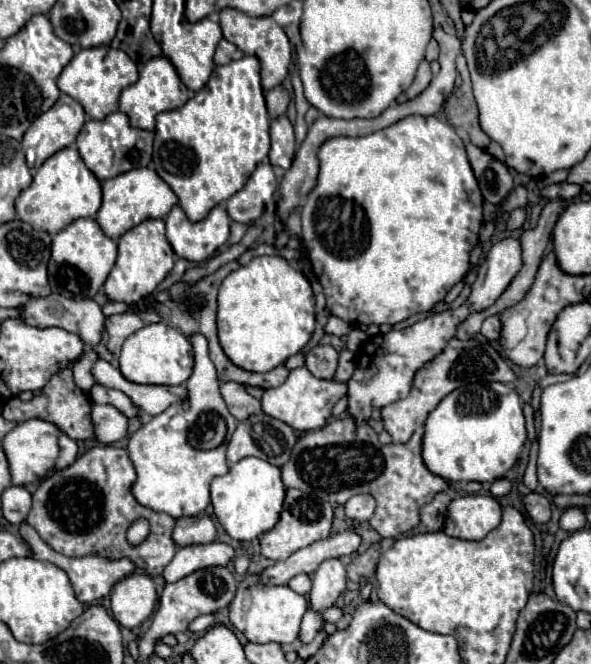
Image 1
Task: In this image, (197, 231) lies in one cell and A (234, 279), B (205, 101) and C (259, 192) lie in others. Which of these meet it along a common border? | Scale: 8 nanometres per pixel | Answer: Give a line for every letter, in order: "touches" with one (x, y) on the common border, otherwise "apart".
A: apart
B: touches (199, 220)
C: touches (227, 212)

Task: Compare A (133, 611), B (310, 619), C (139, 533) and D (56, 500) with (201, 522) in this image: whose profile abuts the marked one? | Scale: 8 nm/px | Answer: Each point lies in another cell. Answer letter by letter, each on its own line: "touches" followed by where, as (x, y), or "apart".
A: apart
B: apart
C: apart
D: touches (172, 535)

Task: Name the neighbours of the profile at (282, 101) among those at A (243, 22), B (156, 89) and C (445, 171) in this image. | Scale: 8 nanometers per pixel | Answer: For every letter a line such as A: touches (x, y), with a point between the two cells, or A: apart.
A: touches (273, 88)
B: apart
C: apart

